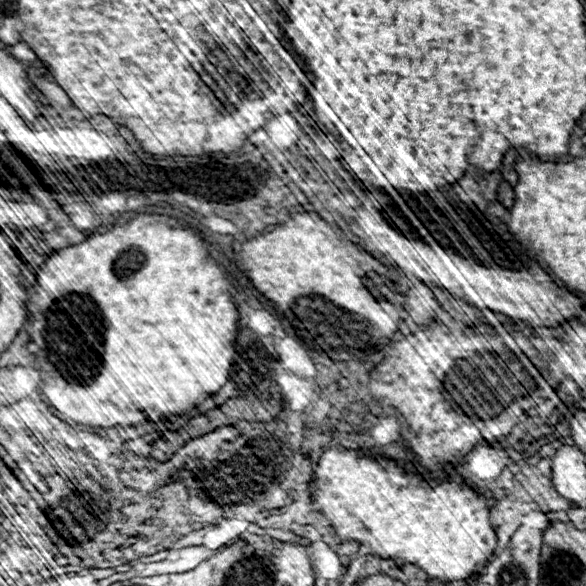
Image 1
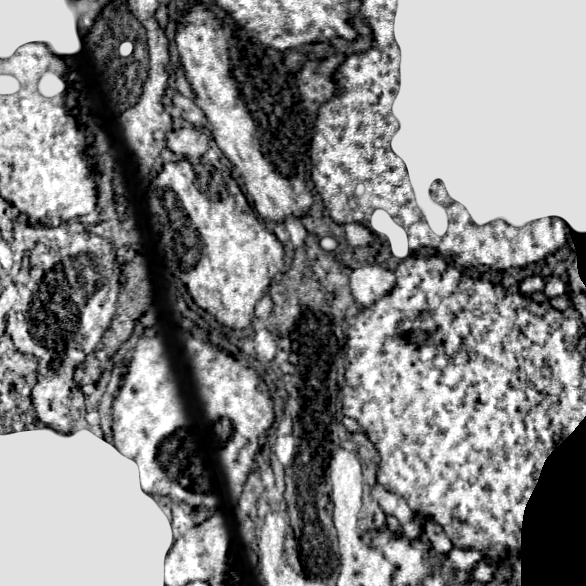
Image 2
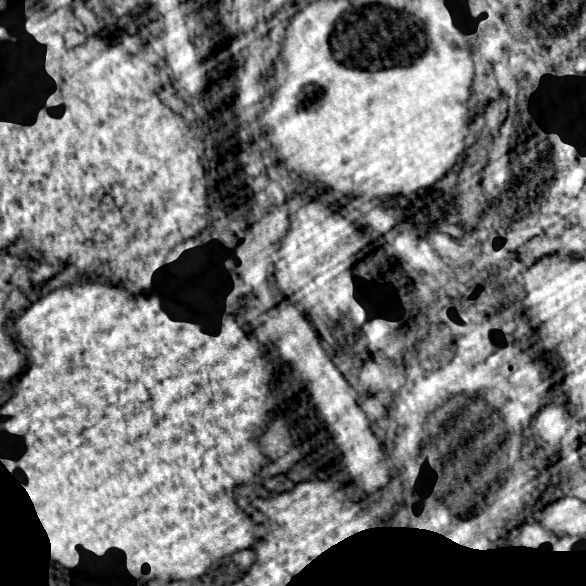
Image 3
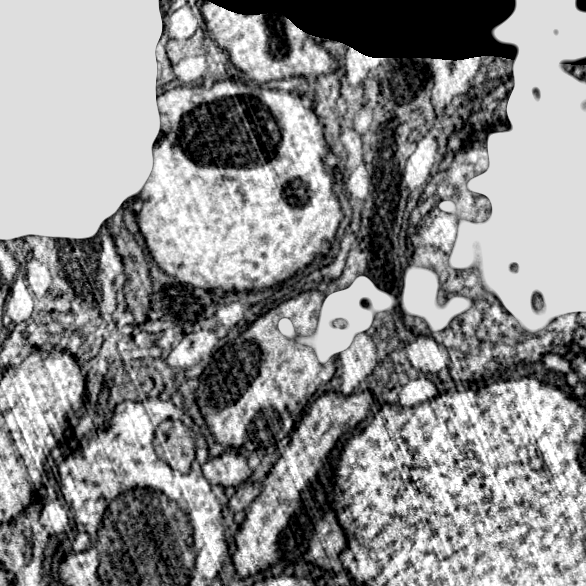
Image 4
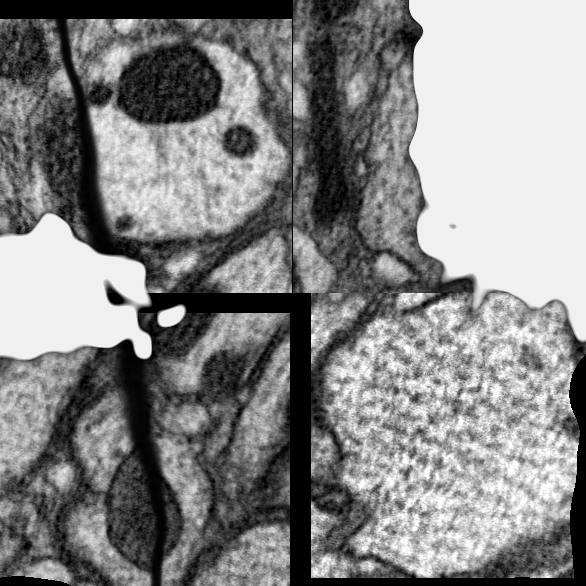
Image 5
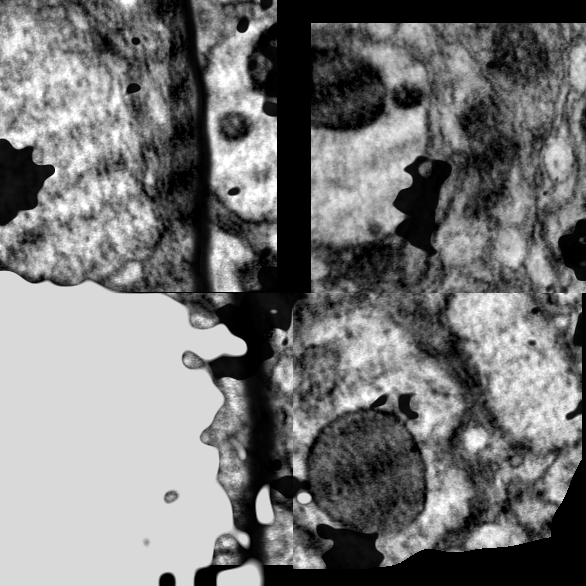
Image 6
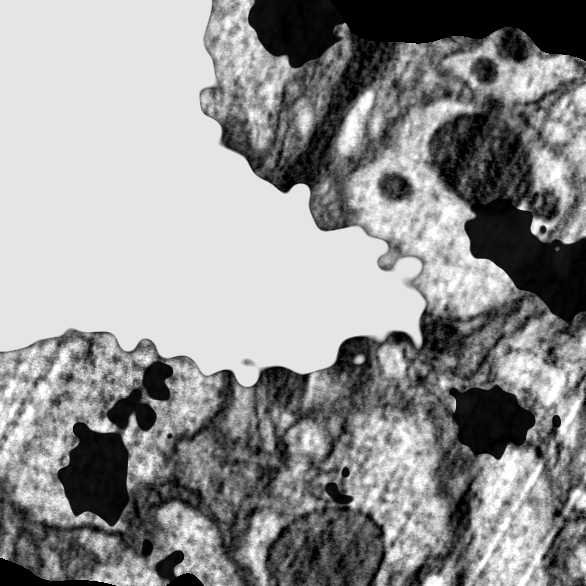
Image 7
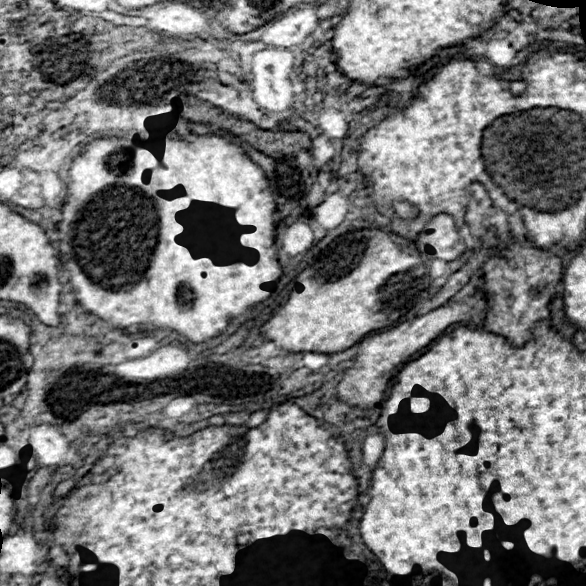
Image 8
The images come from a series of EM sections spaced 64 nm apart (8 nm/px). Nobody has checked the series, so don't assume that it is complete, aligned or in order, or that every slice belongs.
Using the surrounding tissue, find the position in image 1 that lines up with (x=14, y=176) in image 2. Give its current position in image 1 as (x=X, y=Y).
(x=356, y=527)

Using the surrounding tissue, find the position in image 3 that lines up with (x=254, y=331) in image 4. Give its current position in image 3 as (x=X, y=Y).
(x=356, y=234)

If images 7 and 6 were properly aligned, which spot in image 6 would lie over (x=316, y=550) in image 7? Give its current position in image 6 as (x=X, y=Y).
(x=352, y=464)

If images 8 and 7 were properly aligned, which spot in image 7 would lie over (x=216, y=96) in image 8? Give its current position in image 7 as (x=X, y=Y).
(x=551, y=320)

